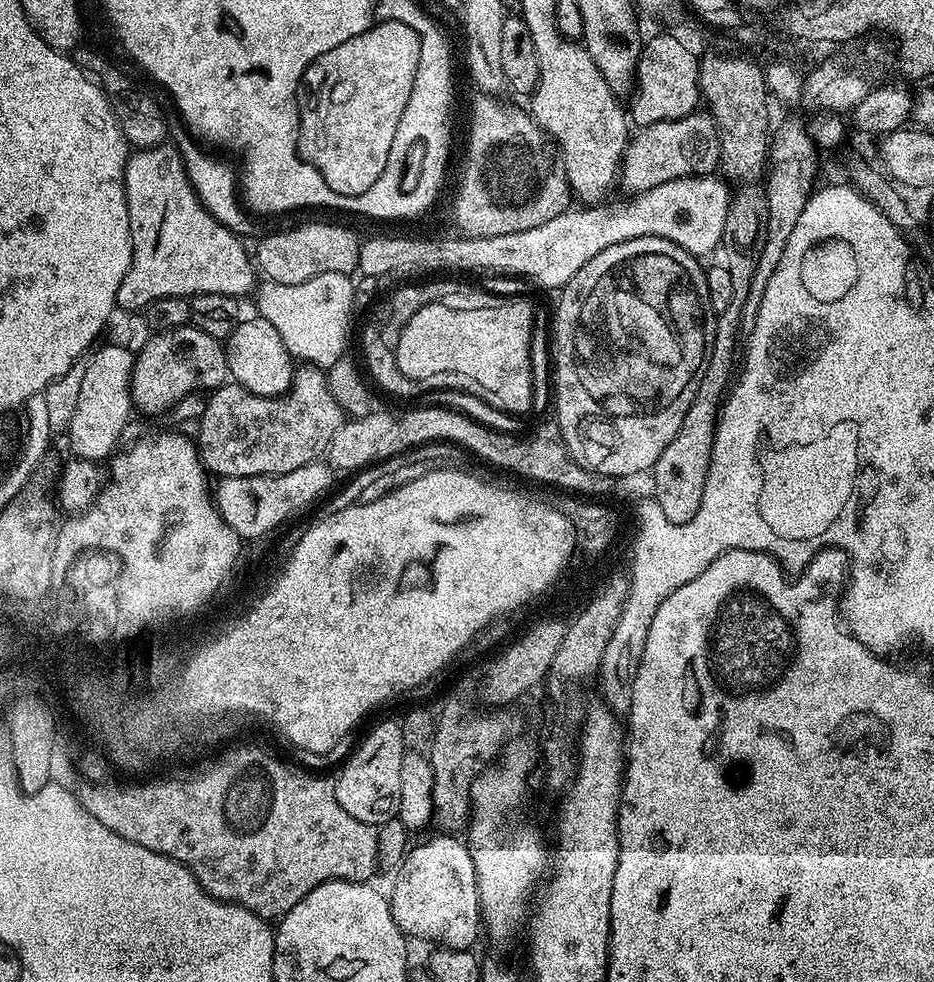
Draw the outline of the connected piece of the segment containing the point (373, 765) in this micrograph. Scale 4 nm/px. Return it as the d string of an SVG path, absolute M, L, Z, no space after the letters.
M384 720L368 732L368 737L352 752L344 764L340 777L335 777L336 797L342 807L354 814L358 822L381 826L388 820L399 817L402 802L402 758L406 751L401 725L395 720Z

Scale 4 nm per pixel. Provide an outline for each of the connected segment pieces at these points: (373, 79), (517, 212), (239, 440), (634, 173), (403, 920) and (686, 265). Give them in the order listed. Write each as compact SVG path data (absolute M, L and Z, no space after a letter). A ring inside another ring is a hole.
M389 18L374 23L362 34L350 38L350 42L342 42L342 46L318 57L304 71L302 91L299 93L297 150L301 159L312 158L313 164L316 160L314 152L318 146L324 146L324 140L320 140L324 134L334 128L354 124L360 128L356 142L366 142L366 148L360 144L360 150L356 152L370 154L370 164L380 166L380 169L386 166L399 119L414 90L421 49L420 34L404 22Z
M477 95L472 104L472 121L468 124L468 149L464 152L464 173L460 176L460 185L456 188L456 224L465 237L496 236L504 234L517 234L519 231L532 230L542 226L552 218L567 211L574 200L574 193L568 187L568 174L558 163L558 152L547 132L540 127L540 123L527 111L515 108L512 104L503 104L495 95Z
M300 366L293 371L292 386L284 393L283 396L259 396L250 390L243 388L241 384L229 382L223 384L221 388L215 389L206 399L206 410L201 414L198 421L200 427L200 440L198 439L198 447L200 450L200 460L204 463L205 469L209 473L215 474L217 477L225 476L278 476L280 474L290 474L292 470L298 470L300 466L319 461L321 457L327 453L328 444L334 438L334 434L344 424L346 414L338 406L338 402L334 398L334 394L330 394L330 386L325 369L315 366Z
M697 110L686 118L678 118L670 122L643 125L640 133L633 135L628 141L628 148L624 152L626 172L628 168L628 192L635 194L652 190L666 182L675 179L686 179L689 176L710 176L717 171L720 163L720 133L715 120L707 111Z
M440 834L437 837L437 840L430 841L425 848L420 848L417 852L412 850L407 853L406 859L402 864L402 871L404 870L404 873L401 874L400 881L396 884L396 889L390 892L392 913L394 914L394 920L398 922L398 926L404 931L405 937L413 938L412 936L417 936L420 940L437 940L435 943L445 948L468 950L473 947L472 943L479 938L480 928L482 932L482 913L480 911L480 895L478 894L478 878L474 870L474 858L470 858L470 850L463 839L457 838L452 834Z
M638 237L630 241L618 242L601 253L595 254L572 278L559 289L560 301L556 304L556 328L554 324L554 421L560 428L560 438L569 455L582 467L600 475L622 476L646 471L656 463L656 459L666 450L666 446L678 434L690 402L694 402L694 390L702 382L704 367L708 365L708 351L712 349L716 333L717 313L710 306L706 290L705 265L692 256L682 246L662 237Z

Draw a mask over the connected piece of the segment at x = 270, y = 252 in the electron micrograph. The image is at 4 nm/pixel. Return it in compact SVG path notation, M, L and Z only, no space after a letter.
M300 224L297 228L292 228L289 232L276 232L273 236L268 236L260 245L254 248L254 260L259 271L264 272L269 281L274 284L297 284L306 282L318 274L327 272L347 272L349 274L357 271L360 262L361 237L356 237L348 228L343 228L340 224Z

